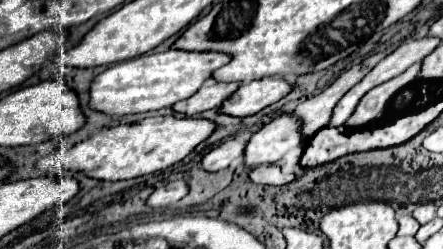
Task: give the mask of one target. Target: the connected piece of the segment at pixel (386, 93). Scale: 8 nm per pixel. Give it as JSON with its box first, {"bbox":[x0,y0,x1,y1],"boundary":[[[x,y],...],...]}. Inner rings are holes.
{"bbox":[345,64,419,128],"boundary":[[[411,64],[407,68],[407,72],[401,72],[399,76],[395,76],[393,80],[387,80],[375,88],[371,88],[363,98],[361,102],[357,104],[355,112],[349,116],[349,120],[345,122],[345,126],[351,126],[351,128],[359,128],[359,126],[365,126],[377,118],[381,118],[383,110],[385,110],[385,104],[389,102],[389,98],[399,92],[403,86],[407,86],[409,82],[413,82],[419,74],[419,64]]]}

